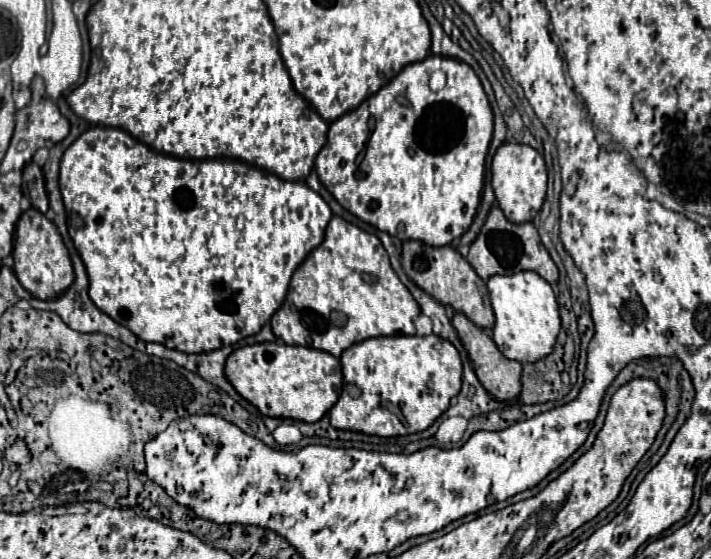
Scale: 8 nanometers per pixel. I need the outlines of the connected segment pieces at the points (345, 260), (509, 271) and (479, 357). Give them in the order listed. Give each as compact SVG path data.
M332 217L328 223L324 241L316 247L306 261L294 271L286 301L274 313L270 325L278 339L286 345L302 345L326 351L334 357L340 357L348 347L356 341L364 341L370 337L392 337L392 335L416 335L414 319L420 315L418 303L406 289L406 285L398 279L394 269L390 267L388 253L384 251L380 239L362 231L360 227L344 221L342 217Z
M492 207L478 239L470 245L466 259L474 267L478 277L484 281L488 281L492 275L514 275L518 271L536 271L550 285L558 281L558 269L550 259L548 251L544 249L534 223L524 223L524 225L510 223L500 207Z
M456 313L456 317L452 319L452 325L454 325L454 329L458 331L458 337L460 337L464 349L466 349L468 355L470 355L470 361L472 361L472 365L474 365L474 371L476 371L482 387L484 387L496 401L512 401L512 399L518 399L520 387L522 387L522 385L520 385L522 365L520 365L518 361L506 359L506 357L498 351L498 347L494 345L492 337L490 337L484 329L476 327L472 321L468 321L464 315Z

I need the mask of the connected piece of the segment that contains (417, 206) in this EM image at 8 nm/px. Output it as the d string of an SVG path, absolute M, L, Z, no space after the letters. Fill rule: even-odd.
M430 55L428 59L424 59L420 63L412 63L412 65L404 67L402 75L398 73L386 87L382 87L378 93L374 93L372 97L362 101L362 105L358 109L354 109L354 111L342 115L340 119L336 119L334 123L330 123L328 141L316 157L316 173L318 173L320 181L324 183L324 187L336 197L336 201L344 209L354 213L358 219L374 225L380 231L386 231L390 237L396 237L400 241L414 239L414 241L422 241L422 243L432 245L432 247L444 247L444 245L452 245L452 241L462 237L468 231L468 227L472 225L472 219L474 219L476 209L480 205L480 195L482 195L482 185L484 185L484 169L486 169L486 155L488 155L488 147L490 147L490 141L492 141L492 129L494 129L492 107L488 103L488 97L486 97L482 83L480 83L478 75L474 73L474 69L466 63L462 63L462 61L456 61L456 59ZM436 69L446 73L448 83L446 83L444 91L432 93L430 87L428 87L428 79L430 79L430 73L436 71Z

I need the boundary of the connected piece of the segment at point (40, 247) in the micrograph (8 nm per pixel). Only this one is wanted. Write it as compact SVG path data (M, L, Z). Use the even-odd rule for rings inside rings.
M28 209L16 223L16 241L14 241L14 273L22 287L36 299L56 299L74 283L74 269L68 257L68 251L62 243L62 237L52 221L38 209Z

